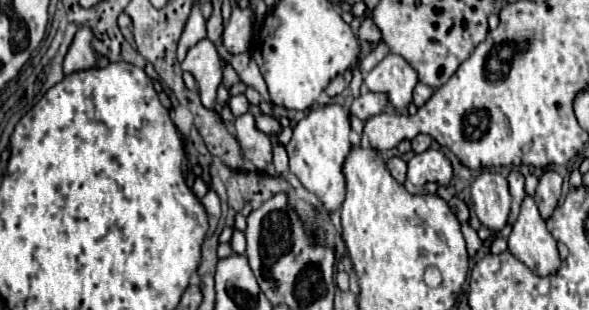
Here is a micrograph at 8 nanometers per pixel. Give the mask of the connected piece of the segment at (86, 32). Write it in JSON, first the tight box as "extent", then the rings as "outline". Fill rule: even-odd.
{"extent":[63,26,97,76],"outline":[[[83,26],[77,30],[77,34],[73,38],[73,46],[69,48],[69,52],[65,56],[65,64],[63,64],[63,70],[67,76],[73,72],[79,72],[79,70],[95,68],[97,58],[95,58],[95,50],[91,46],[93,38],[95,38],[95,34],[89,26]]]}

